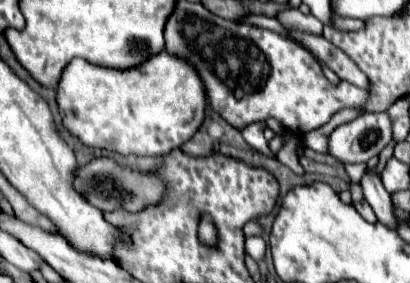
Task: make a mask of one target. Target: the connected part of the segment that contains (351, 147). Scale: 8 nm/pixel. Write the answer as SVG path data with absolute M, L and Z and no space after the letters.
M386 112L364 114L334 128L328 136L328 154L342 164L368 162L392 140L392 124Z

